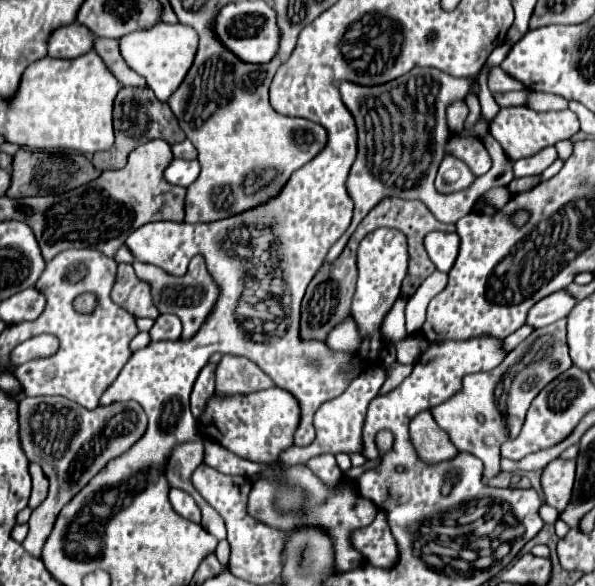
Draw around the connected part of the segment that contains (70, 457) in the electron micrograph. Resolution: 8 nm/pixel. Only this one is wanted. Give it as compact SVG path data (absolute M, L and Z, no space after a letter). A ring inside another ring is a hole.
M27 397L21 401L17 413L21 447L29 461L43 467L51 483L47 499L31 513L29 535L23 541L23 547L33 557L39 557L59 511L101 471L101 467L123 455L123 451L131 449L141 439L145 431L143 409L135 401L127 401L89 411L63 397Z

